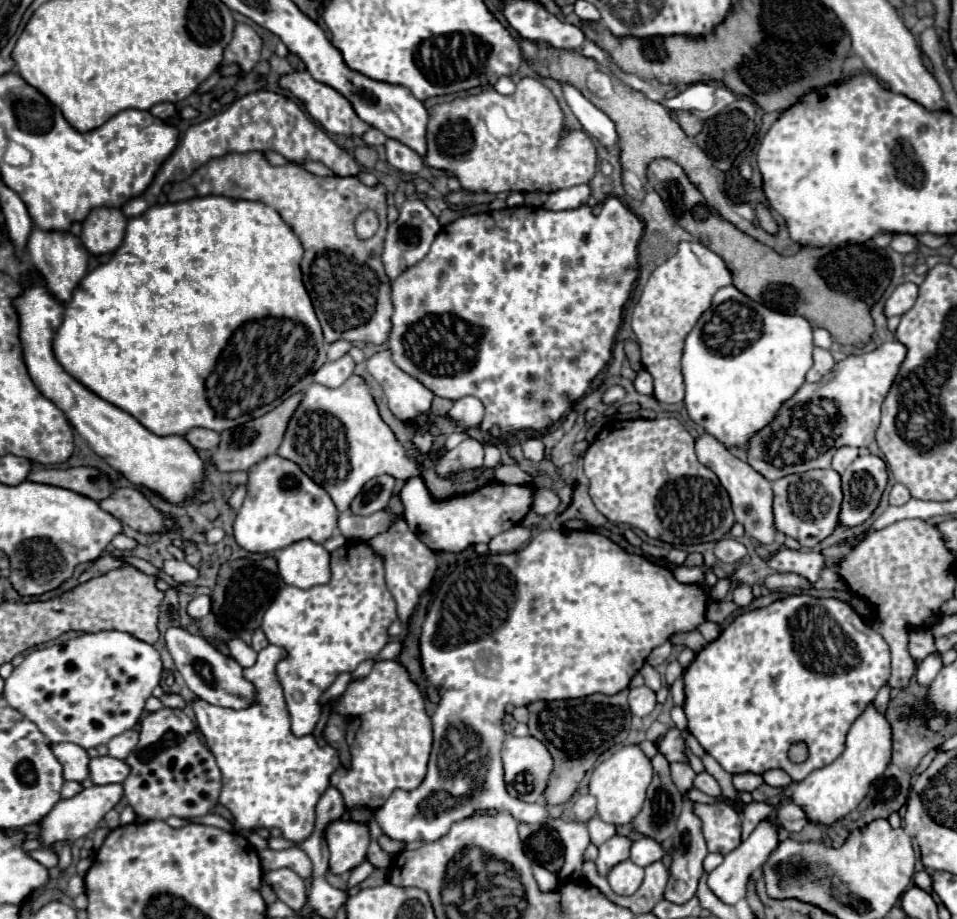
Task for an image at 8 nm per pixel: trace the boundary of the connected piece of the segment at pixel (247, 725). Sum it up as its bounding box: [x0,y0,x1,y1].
[193,645,341,841]

